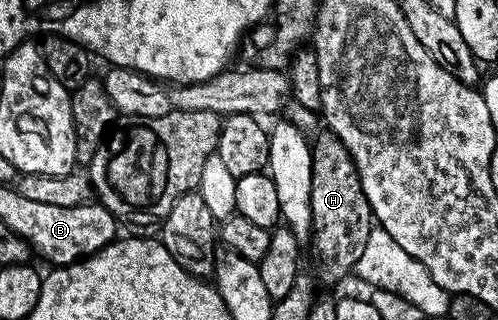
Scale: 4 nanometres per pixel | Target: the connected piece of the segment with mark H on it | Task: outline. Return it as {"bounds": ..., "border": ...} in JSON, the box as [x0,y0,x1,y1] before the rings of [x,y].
{"bounds":[311,131,375,281],"border":[[[322,131],[317,138],[312,138],[311,148],[311,246],[317,252],[322,279],[337,281],[354,272],[375,222],[347,147],[343,147],[334,133]]]}

